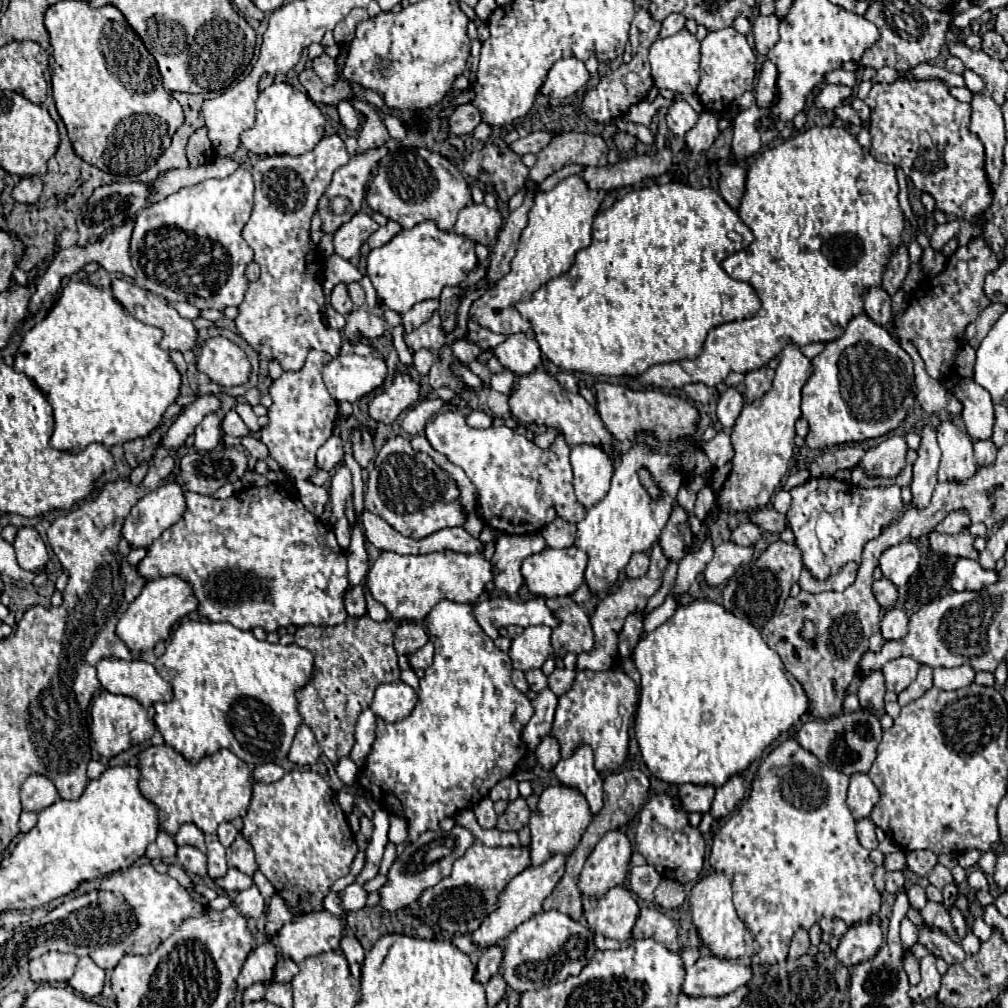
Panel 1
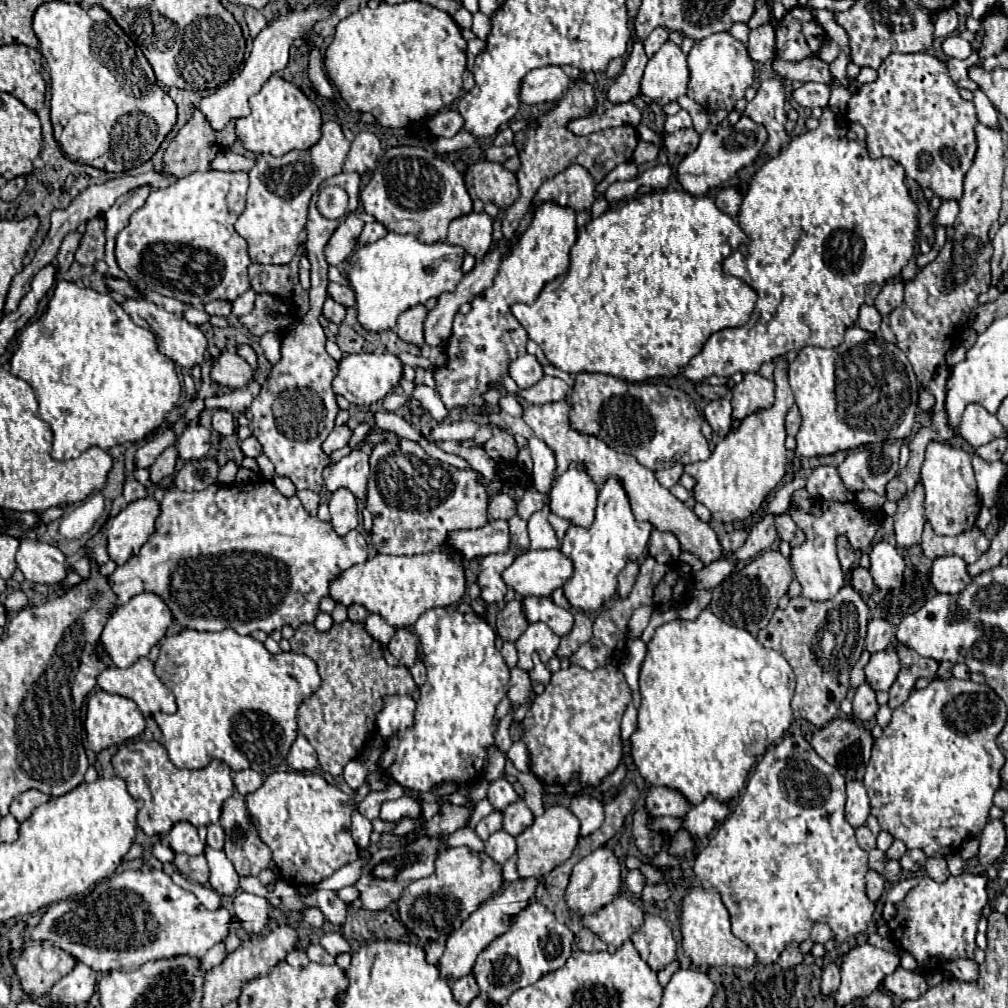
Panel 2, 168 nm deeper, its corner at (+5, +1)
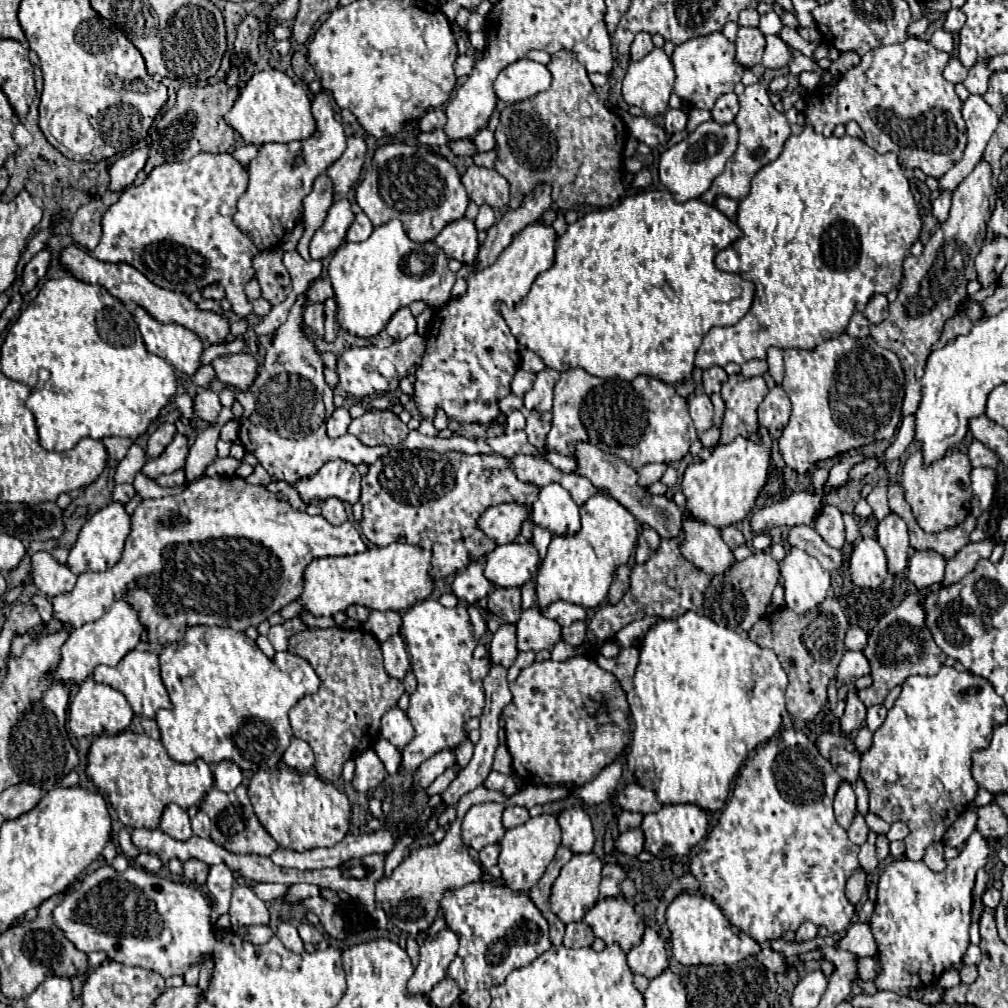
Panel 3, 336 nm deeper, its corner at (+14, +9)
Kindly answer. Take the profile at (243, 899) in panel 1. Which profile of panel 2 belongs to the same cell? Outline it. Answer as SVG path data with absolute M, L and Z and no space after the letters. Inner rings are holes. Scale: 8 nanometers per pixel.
M241 891L233 899L233 907L235 907L235 917L241 923L251 923L253 933L259 935L265 929L269 921L269 907L263 897Z

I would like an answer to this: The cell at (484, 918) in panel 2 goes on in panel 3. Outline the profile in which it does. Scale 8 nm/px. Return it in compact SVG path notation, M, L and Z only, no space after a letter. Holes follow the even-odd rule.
M442 929L436 935L428 935L420 947L420 963L408 981L408 993L430 993L432 987L446 977L450 963L460 947L458 933Z

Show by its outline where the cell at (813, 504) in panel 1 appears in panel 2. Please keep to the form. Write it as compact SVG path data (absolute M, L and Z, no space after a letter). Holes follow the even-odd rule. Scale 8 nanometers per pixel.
M825 501L825 511L821 517L813 517L811 513L803 513L799 509L791 509L791 519L805 531L807 541L801 547L795 547L791 553L791 567L795 571L795 579L801 583L801 595L805 599L813 601L829 601L833 595L845 585L845 577L841 573L841 565L837 559L837 549L835 549L835 539L837 533L847 533L849 543L861 551L869 547L873 535L881 527L881 521L867 521L861 509L857 509L851 503L831 503Z

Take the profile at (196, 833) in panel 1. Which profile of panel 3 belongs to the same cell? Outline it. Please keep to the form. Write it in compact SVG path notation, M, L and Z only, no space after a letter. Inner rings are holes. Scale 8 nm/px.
M168 805L164 809L162 821L160 821L160 829L170 835L176 841L188 841L192 837L192 829L190 829L190 819L188 813L176 805Z

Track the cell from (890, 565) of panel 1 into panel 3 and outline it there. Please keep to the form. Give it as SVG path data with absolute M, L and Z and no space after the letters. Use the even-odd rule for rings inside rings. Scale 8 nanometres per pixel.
M860 539L850 555L850 577L858 587L876 589L888 577L886 553L876 539Z

